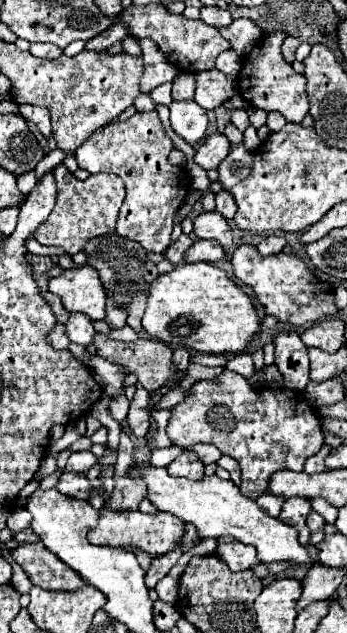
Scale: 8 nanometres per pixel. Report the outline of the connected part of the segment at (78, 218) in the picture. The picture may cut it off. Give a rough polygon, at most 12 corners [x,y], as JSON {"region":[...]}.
{"region":[[53,169],[57,203],[33,235],[75,255],[115,231],[117,175]]}

